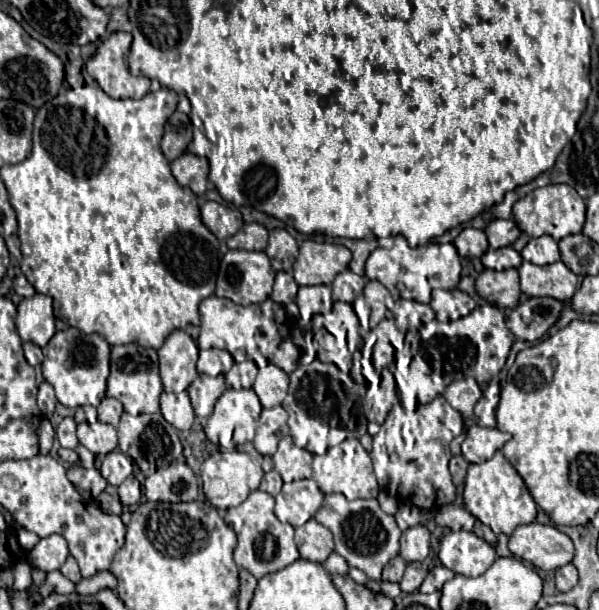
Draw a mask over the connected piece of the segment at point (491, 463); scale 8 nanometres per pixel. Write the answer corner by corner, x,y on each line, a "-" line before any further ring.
500,450
486,462
470,464
464,482
464,506
482,524
490,526
494,534
506,534
506,536
510,536
518,526
530,524
536,518
536,510
538,510
524,480

